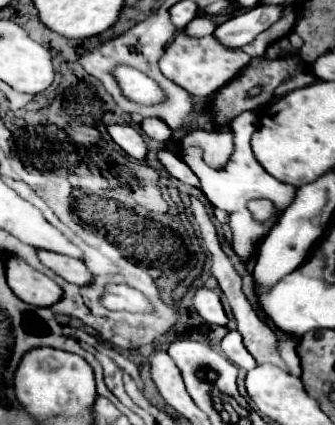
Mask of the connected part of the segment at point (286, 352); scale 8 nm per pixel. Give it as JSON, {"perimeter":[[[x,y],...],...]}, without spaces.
{"perimeter":[[[280,331],[280,335],[282,337],[276,339],[276,347],[278,347],[280,357],[284,359],[286,371],[292,377],[300,377],[302,375],[302,371],[300,371],[300,357],[298,357],[298,351],[296,351],[298,337],[294,333],[286,333],[286,331]]]}

